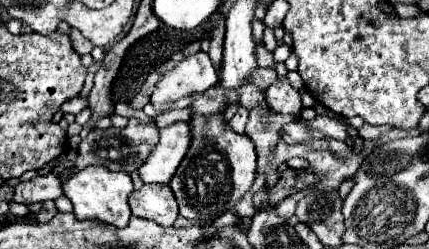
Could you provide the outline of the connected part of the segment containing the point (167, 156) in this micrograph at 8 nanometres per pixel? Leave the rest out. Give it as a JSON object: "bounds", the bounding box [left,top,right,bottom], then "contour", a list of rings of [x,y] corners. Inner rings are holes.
{"bounds":[137,122,191,184],"contour":[[[175,122],[161,128],[159,142],[153,146],[147,162],[137,170],[145,184],[167,184],[181,164],[191,144],[191,124]]]}

